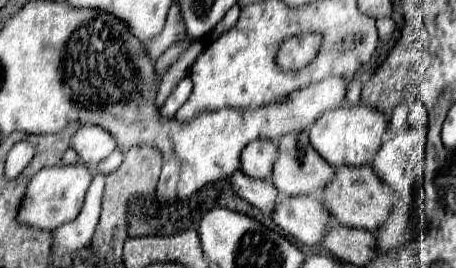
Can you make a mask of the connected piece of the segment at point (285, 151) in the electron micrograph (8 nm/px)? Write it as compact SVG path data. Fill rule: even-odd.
M307 130L283 134L279 138L279 152L271 172L271 184L279 190L281 196L297 196L297 194L319 194L323 186L331 180L333 168L319 158L319 154L311 148Z

